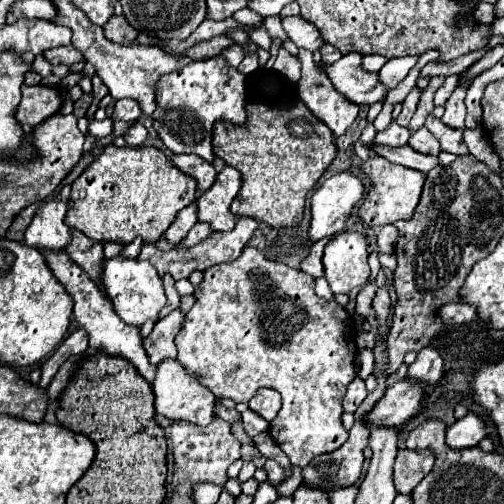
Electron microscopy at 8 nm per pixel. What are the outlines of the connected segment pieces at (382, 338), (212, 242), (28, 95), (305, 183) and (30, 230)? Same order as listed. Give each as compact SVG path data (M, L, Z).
M386 286L384 288L378 288L376 292L376 298L372 300L372 308L376 312L376 320L380 322L378 324L378 336L376 336L376 346L374 346L374 358L376 358L376 364L374 364L374 376L376 376L376 382L378 386L364 398L364 402L358 406L358 410L354 412L354 426L350 430L350 438L348 442L344 442L338 450L334 452L326 452L326 454L320 454L316 456L308 466L302 468L302 478L304 478L304 484L312 486L312 488L348 488L348 486L354 486L358 482L358 478L362 476L362 462L364 462L364 454L362 450L368 446L368 432L370 432L370 424L364 420L366 414L370 414L370 410L374 408L374 404L378 402L378 398L382 398L382 394L386 392L388 384L386 384L386 378L388 378L388 354L386 354L386 334L390 332L390 326L388 326L388 314L390 314L390 296L388 296L388 290Z
M238 218L234 230L230 230L230 232L212 232L206 240L202 240L196 246L190 246L190 248L180 248L182 242L172 246L170 250L160 250L160 248L156 248L156 244L144 244L138 258L148 260L158 270L160 276L172 274L176 280L188 278L194 270L202 270L204 272L204 270L208 270L214 264L236 260L240 256L240 252L244 250L244 246L248 244L248 240L252 238L256 228L258 228L258 222L254 218Z
M22 86L22 102L16 108L16 118L20 124L36 126L46 118L54 116L62 106L64 88L62 86Z
M250 102L246 114L248 120L242 126L214 124L214 154L242 174L242 188L230 210L234 216L254 216L268 226L296 226L302 220L308 192L338 152L334 134L302 102L292 108Z
M58 196L46 202L26 228L24 244L38 250L66 250L70 244L70 228L64 224L68 204Z

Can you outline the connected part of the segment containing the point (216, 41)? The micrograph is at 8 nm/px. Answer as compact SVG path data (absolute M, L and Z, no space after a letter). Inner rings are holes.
M222 34L222 36L216 36L216 38L212 38L212 40L206 40L206 42L200 42L200 44L192 46L192 48L188 48L184 54L186 54L186 56L190 54L190 58L204 60L204 58L218 56L218 54L220 54L226 46L230 46L230 44L232 44L232 40Z

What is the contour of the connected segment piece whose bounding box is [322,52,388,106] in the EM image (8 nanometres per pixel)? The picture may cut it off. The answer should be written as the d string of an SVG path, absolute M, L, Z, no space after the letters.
M350 52L338 62L322 64L324 72L332 80L338 92L342 92L354 104L374 104L386 98L388 88L380 82L376 72L366 72L362 68L363 55Z

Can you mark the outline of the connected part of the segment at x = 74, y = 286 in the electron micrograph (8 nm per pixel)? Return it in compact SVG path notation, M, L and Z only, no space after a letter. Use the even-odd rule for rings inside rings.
M44 252L46 256L46 262L52 270L52 274L56 276L56 280L66 288L66 292L74 298L74 318L78 322L78 328L86 330L88 334L88 344L92 350L104 350L106 354L110 356L120 356L124 360L128 360L136 370L138 374L146 380L146 382L154 382L154 370L156 366L150 362L150 358L146 358L146 350L142 346L142 336L140 336L140 330L122 322L118 318L118 314L114 314L110 302L100 294L98 286L88 278L88 274L78 268L70 256L66 252Z

